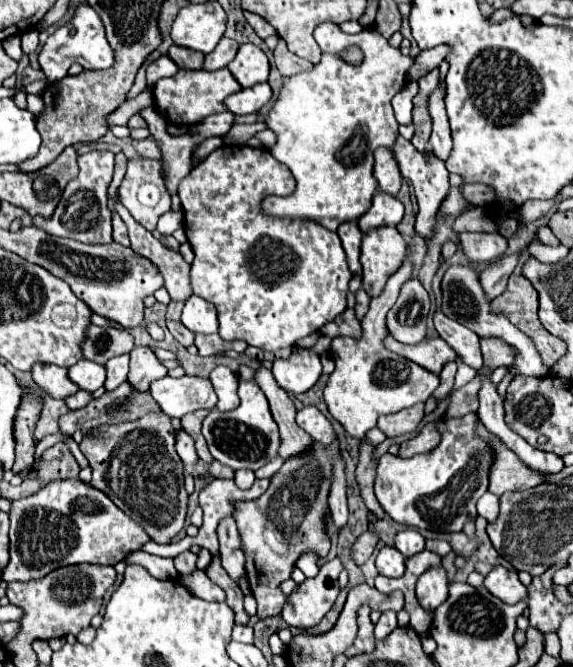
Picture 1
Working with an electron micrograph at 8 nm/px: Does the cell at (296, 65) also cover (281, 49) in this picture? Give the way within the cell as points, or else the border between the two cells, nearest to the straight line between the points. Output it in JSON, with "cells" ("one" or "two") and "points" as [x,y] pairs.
{"cells":"one","points":[[286,59]]}

